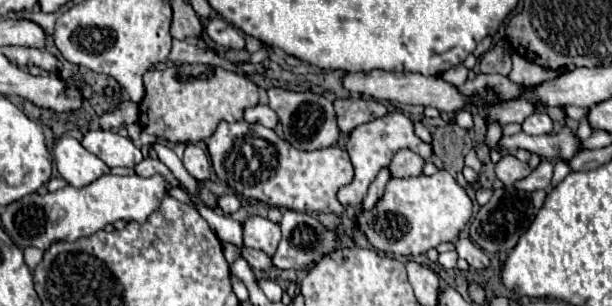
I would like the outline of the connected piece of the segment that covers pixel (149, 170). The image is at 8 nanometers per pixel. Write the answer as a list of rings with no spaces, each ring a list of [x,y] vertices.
[[[144,159],[144,161],[140,161],[136,167],[134,167],[134,171],[140,175],[140,177],[152,177],[152,175],[156,175],[156,173],[162,173],[174,187],[178,185],[178,179],[170,173],[170,169],[164,165],[164,163],[160,163],[158,159]]]

